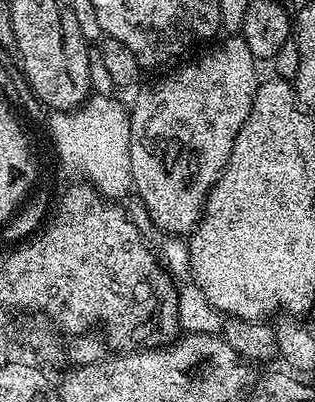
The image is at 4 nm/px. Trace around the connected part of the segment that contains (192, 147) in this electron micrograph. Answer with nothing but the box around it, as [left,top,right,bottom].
[129,34,257,237]

